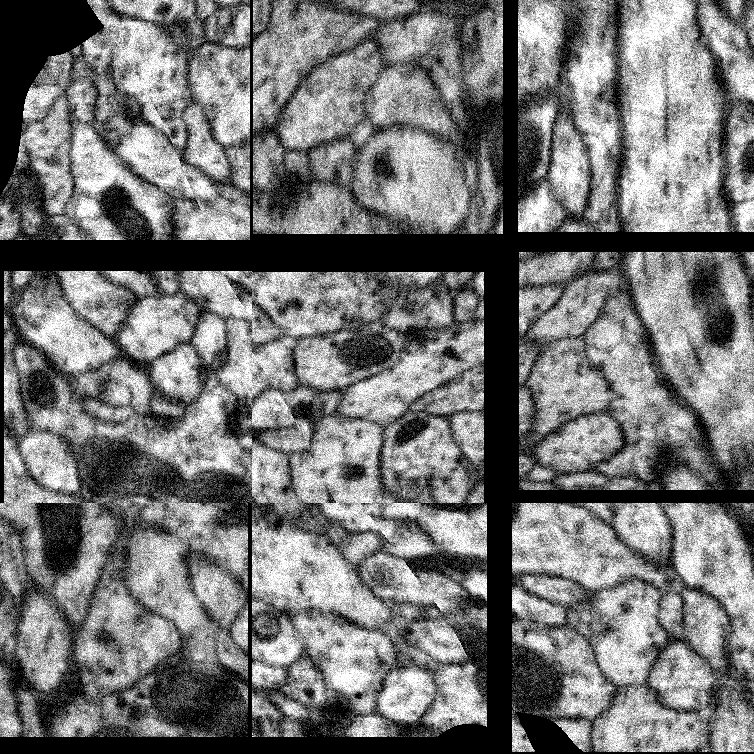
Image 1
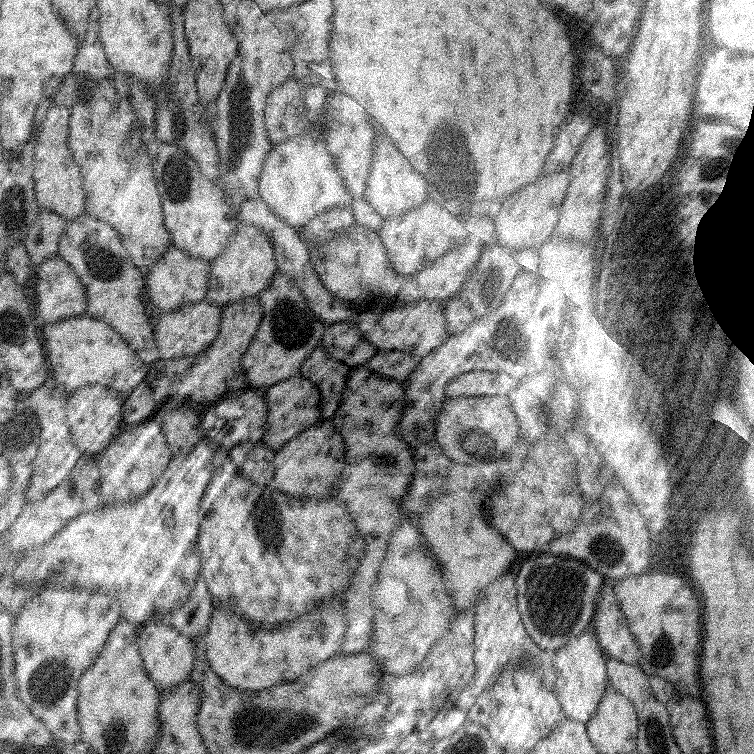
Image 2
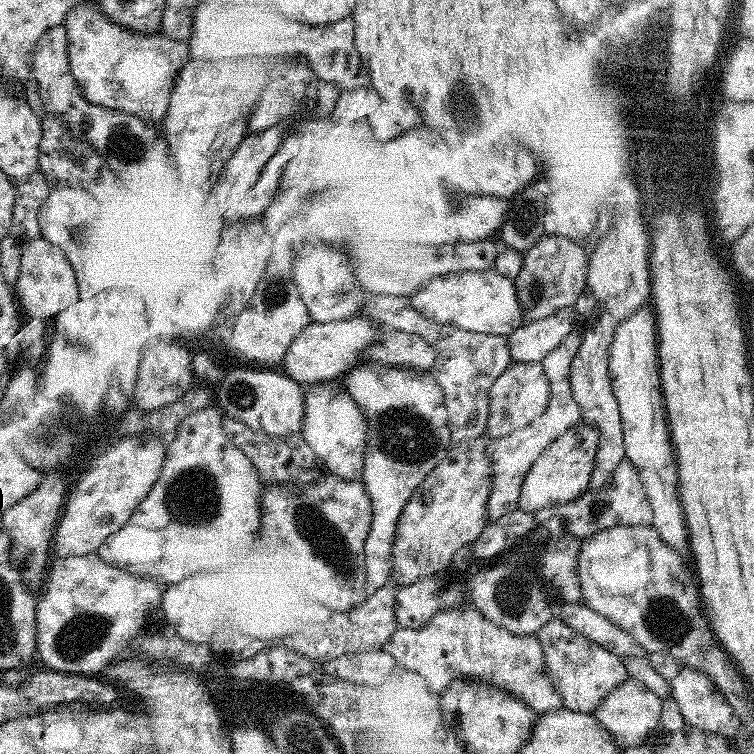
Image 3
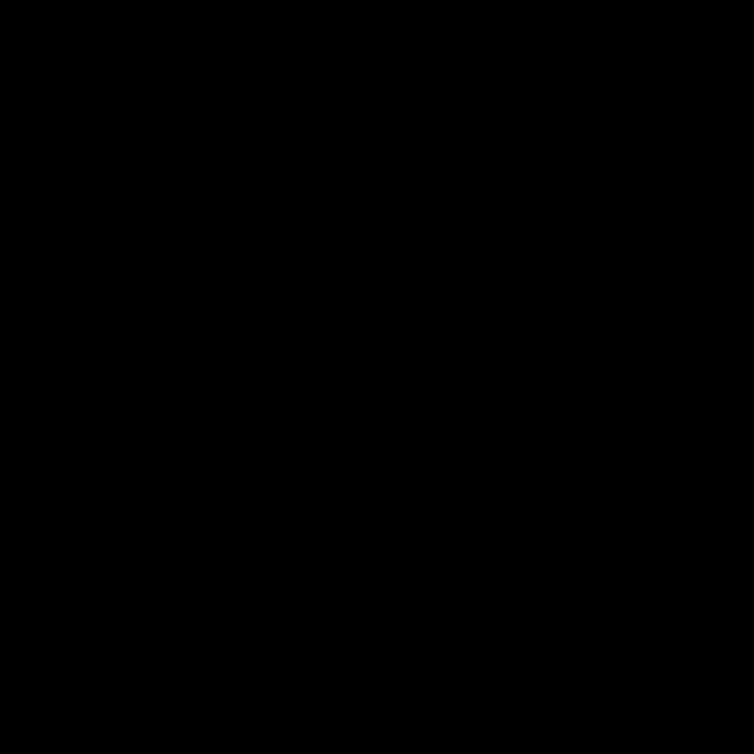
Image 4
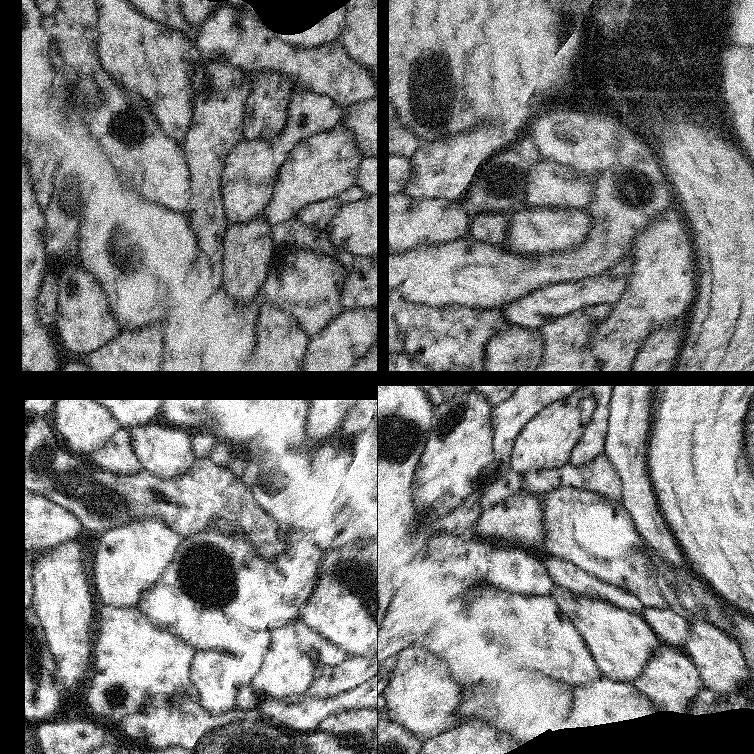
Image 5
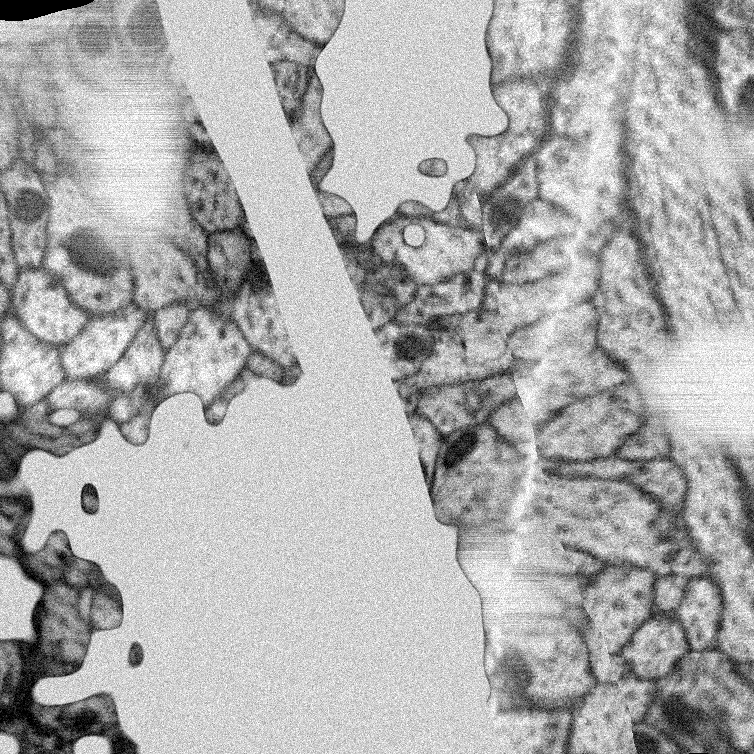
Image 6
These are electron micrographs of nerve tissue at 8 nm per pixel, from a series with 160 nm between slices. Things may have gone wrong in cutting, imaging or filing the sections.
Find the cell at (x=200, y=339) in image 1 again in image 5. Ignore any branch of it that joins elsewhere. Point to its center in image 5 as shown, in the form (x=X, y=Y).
(x=222, y=93)

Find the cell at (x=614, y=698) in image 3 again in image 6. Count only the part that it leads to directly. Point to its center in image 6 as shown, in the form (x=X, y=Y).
(x=658, y=645)

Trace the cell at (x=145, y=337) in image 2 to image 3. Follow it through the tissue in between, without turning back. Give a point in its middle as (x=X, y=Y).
(x=73, y=219)

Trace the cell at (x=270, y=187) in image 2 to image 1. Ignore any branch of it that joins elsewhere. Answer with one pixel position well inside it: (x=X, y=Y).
(x=331, y=97)

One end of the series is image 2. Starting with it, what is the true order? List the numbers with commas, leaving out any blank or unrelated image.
2, 3, 5, 6, 1

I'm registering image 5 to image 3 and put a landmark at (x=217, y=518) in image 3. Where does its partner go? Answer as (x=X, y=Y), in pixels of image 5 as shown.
(x=228, y=602)

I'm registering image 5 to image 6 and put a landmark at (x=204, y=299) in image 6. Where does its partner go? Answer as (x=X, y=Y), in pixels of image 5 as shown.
(x=225, y=275)

